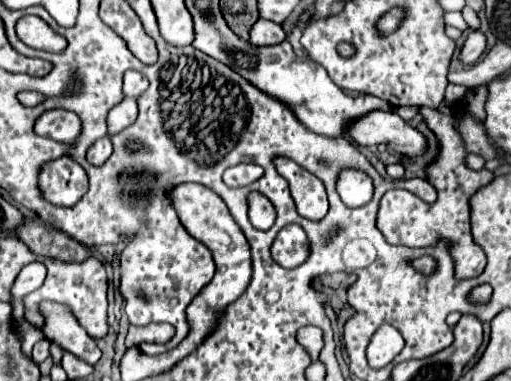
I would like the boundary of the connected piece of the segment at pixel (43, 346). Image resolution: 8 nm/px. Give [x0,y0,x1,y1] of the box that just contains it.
[33,338,49,364]

